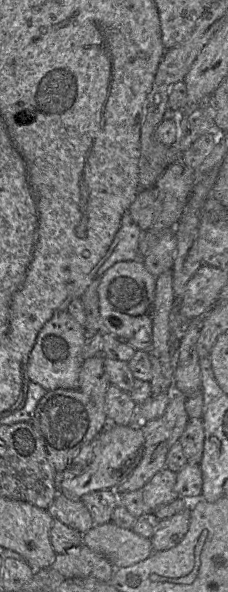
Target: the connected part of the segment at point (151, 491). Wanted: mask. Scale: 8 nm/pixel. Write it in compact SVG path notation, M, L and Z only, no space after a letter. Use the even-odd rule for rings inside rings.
M164 467L158 471L141 489L145 512L153 512L157 507L168 503L177 496L177 472Z

